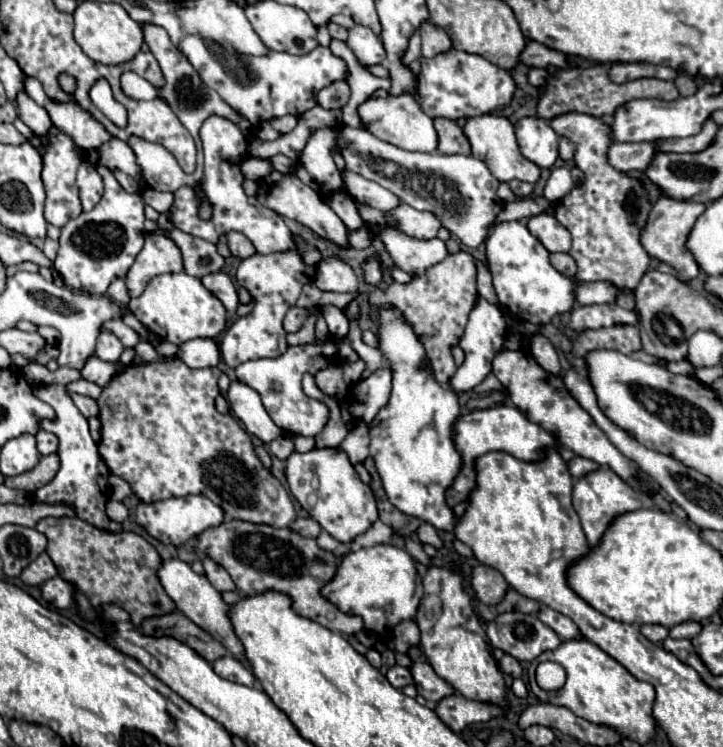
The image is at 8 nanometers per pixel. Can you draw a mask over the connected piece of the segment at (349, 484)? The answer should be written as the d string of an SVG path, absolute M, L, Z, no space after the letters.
M313 449L303 455L291 453L287 459L287 481L301 507L341 543L349 543L365 533L379 517L371 487L357 477L347 455L339 449Z

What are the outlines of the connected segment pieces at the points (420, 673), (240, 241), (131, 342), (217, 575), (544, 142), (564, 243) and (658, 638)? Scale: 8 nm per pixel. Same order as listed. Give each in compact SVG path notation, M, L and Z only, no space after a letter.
M411 645L409 651L407 651L407 655L409 655L409 659L411 659L409 671L411 671L411 675L413 675L413 681L415 681L415 687L417 687L417 693L419 693L419 695L423 695L423 697L425 697L427 701L431 701L431 703L437 703L437 701L441 701L443 697L455 693L455 689L453 689L449 683L445 683L445 681L433 671L433 667L429 665L429 661L427 661L427 657L425 657L425 653L423 653L421 647Z
M237 231L227 233L227 247L239 259L247 259L247 257L251 257L255 253L253 243L243 233L237 233Z
M109 321L109 331L115 333L125 347L135 347L139 343L137 333L131 327L127 327L123 321Z
M203 557L203 567L205 567L205 577L217 591L235 591L235 583L231 575L221 565L217 565L209 557Z
M523 117L515 125L521 153L539 167L553 167L559 157L559 137L545 119Z
M547 213L535 215L529 219L527 227L529 227L531 235L535 235L549 253L557 253L557 251L567 253L569 251L571 235L561 223L557 223L557 219L553 215L547 215Z
M643 625L641 633L651 641L651 643L663 643L669 635L669 629L663 625Z

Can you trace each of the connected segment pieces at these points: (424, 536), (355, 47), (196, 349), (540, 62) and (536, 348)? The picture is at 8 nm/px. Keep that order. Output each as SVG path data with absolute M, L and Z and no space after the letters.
M429 523L421 525L421 527L417 529L417 535L419 535L421 543L427 543L427 545L433 545L435 549L441 549L441 547L443 547L443 541L439 539L439 535L437 535L435 527L431 527Z
M353 25L349 29L347 45L355 53L355 57L359 59L359 63L363 67L383 63L383 59L387 57L381 39L369 27L365 27L365 25Z
M191 339L189 343L179 345L177 357L193 369L205 369L205 367L217 367L221 353L219 345L213 339Z
M529 41L527 47L521 51L519 61L527 67L565 67L565 55L553 49L547 49L545 45L537 43L537 41Z
M533 335L529 353L545 371L549 371L553 375L559 375L559 371L561 371L559 357L557 357L557 351L553 349L553 345L549 343L549 339L545 339L543 335Z

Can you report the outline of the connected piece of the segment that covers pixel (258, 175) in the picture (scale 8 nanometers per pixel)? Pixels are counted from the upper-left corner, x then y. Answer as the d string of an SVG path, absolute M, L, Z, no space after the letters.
M249 157L243 161L241 165L241 171L247 179L253 179L253 181L259 181L263 179L265 175L269 175L273 171L273 163L271 159L261 159L261 157Z

